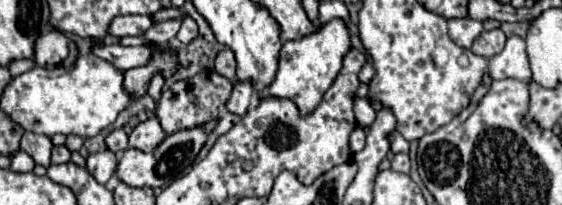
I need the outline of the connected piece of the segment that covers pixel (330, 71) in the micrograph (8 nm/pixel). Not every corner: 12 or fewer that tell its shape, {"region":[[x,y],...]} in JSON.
{"region":[[343,20],[285,42],[273,98],[317,108],[339,74],[349,30]]}

